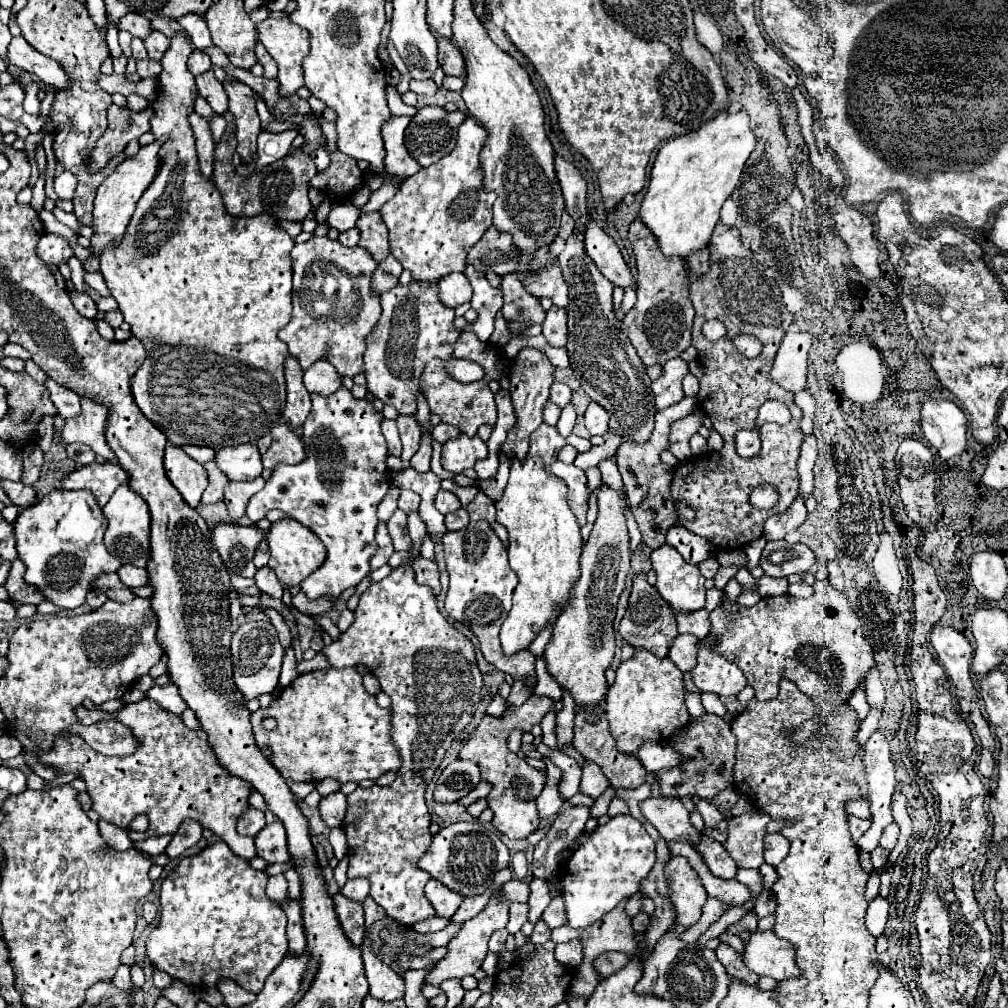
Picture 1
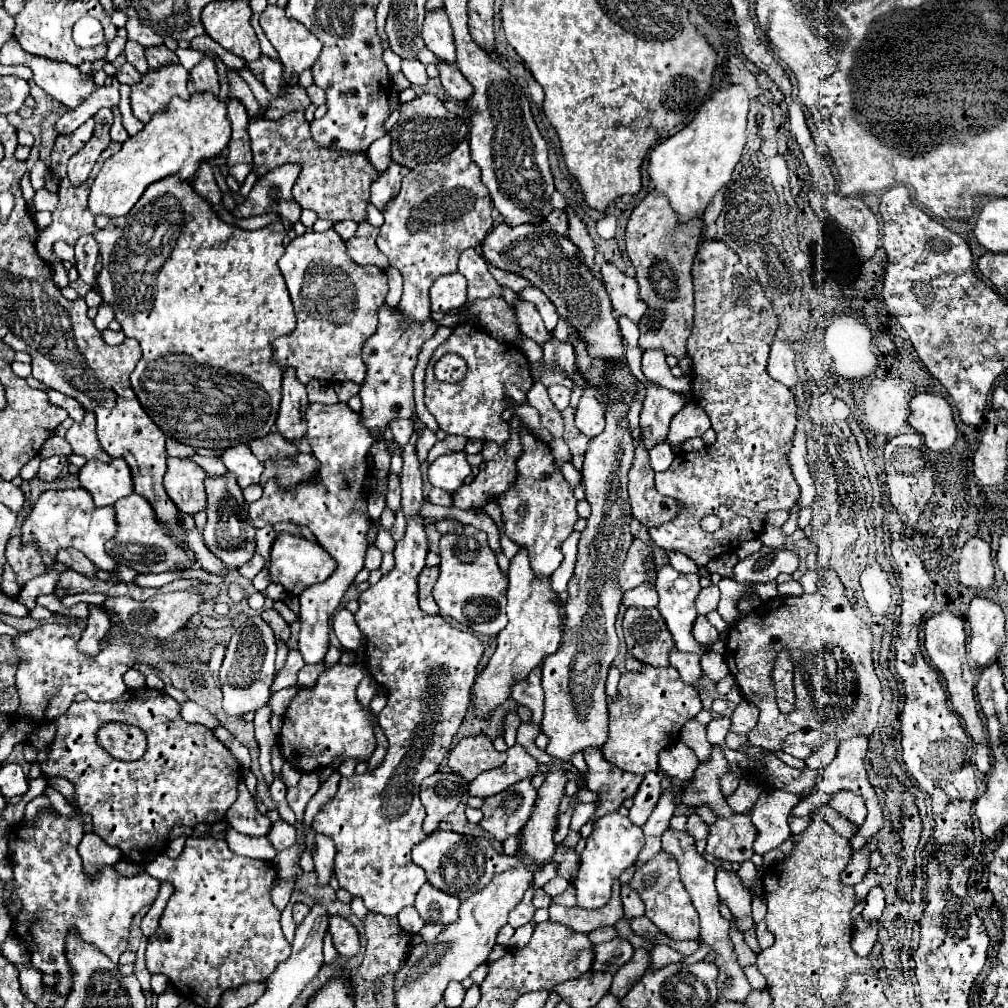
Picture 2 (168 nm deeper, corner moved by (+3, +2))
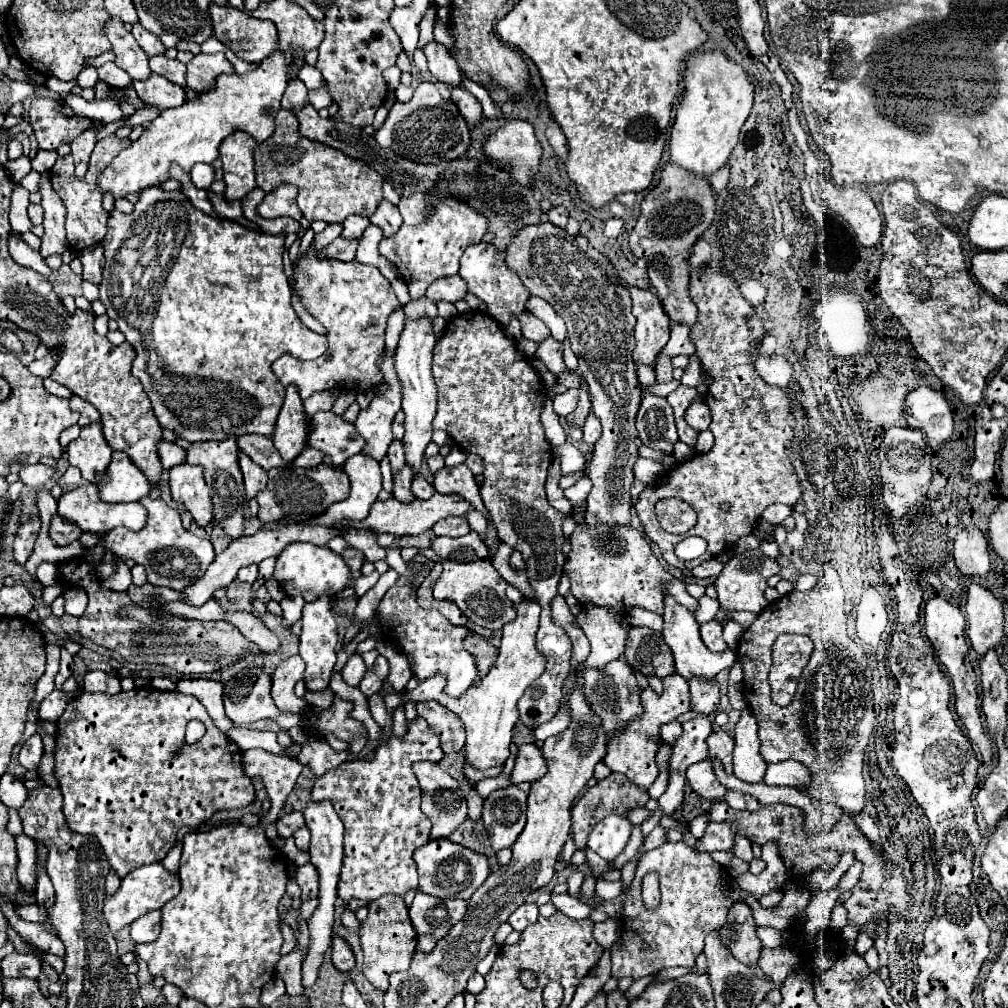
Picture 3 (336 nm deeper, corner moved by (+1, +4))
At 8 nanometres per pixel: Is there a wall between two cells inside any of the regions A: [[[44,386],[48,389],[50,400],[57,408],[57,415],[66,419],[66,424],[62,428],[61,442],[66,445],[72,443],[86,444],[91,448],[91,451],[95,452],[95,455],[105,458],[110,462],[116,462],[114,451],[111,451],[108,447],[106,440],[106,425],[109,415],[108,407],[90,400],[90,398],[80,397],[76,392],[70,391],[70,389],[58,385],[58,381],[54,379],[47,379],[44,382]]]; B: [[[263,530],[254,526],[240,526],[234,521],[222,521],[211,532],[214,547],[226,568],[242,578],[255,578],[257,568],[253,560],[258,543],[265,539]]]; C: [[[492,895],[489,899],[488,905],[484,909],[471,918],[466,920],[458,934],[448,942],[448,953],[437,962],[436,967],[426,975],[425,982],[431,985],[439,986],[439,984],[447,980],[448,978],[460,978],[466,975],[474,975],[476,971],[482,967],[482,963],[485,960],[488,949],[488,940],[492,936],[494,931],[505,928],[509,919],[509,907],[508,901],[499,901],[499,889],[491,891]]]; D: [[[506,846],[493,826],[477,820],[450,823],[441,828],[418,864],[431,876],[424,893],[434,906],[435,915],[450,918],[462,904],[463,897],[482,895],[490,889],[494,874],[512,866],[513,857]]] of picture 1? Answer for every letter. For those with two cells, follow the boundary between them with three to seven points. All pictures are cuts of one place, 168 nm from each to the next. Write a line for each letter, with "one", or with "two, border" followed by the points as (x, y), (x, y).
A: two, border (81, 397), (80, 412), (76, 416), (66, 419)
B: one
C: one
D: two, border (431, 879), (439, 879), (451, 890), (463, 896)

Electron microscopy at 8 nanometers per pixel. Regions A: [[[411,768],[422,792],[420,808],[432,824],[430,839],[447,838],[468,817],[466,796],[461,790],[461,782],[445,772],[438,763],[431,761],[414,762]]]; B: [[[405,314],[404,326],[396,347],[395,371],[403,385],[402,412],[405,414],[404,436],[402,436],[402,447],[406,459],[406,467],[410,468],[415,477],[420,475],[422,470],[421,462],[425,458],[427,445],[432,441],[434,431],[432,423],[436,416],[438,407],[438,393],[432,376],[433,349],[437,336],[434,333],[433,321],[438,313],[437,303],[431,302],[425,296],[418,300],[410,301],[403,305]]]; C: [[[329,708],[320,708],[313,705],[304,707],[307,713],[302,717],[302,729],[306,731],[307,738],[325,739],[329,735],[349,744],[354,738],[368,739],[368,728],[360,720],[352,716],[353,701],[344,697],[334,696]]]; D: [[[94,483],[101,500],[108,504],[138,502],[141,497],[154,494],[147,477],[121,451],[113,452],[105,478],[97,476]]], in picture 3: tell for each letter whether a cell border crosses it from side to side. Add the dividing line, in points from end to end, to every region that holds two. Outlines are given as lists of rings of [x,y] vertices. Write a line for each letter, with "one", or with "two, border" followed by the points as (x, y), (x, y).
A: one
B: two, border (405, 317), (413, 319), (426, 315), (431, 320)
C: one
D: one

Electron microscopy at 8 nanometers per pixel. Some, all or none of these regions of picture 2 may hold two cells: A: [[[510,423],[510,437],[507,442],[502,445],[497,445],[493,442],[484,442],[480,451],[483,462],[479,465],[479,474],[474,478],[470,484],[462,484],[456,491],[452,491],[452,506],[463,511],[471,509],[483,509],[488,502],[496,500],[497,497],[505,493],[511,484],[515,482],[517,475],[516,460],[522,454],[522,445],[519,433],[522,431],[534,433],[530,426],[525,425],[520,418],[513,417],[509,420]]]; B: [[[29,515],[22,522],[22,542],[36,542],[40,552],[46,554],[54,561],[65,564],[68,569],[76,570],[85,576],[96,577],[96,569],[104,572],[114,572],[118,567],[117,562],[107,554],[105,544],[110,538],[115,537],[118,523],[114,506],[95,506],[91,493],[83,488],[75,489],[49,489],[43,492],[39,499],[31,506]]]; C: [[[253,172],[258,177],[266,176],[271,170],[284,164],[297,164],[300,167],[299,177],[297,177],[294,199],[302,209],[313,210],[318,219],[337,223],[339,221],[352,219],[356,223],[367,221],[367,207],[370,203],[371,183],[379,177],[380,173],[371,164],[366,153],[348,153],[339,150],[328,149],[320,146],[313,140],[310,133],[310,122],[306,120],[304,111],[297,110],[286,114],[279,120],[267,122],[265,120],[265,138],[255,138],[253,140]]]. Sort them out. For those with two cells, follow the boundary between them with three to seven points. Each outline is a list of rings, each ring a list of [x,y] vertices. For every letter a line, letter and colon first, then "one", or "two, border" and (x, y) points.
A: one
B: two, border (54, 558), (62, 548), (73, 548), (79, 550), (96, 568)
C: one

